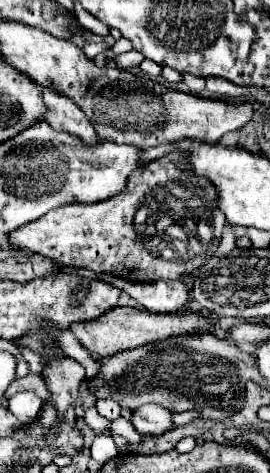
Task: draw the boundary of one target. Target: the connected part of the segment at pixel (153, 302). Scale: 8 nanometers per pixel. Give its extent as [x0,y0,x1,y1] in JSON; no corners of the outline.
[102,273,188,313]

